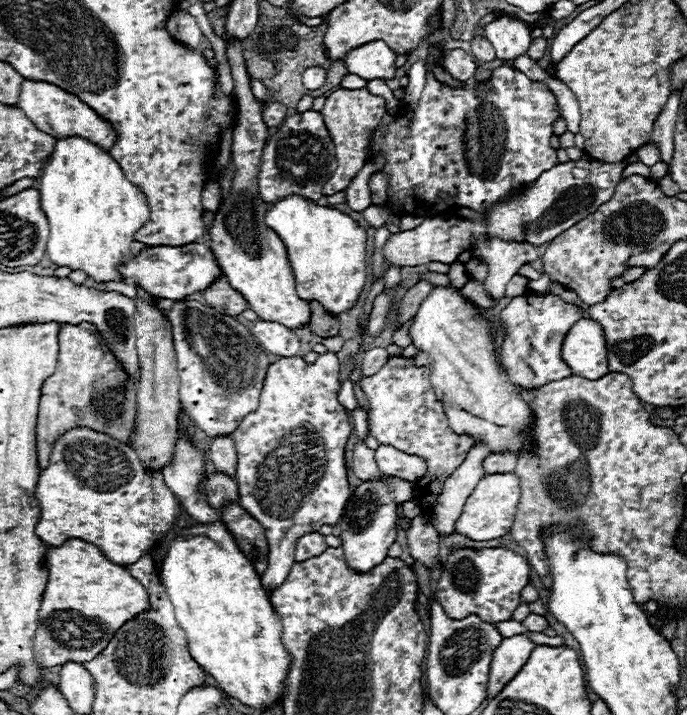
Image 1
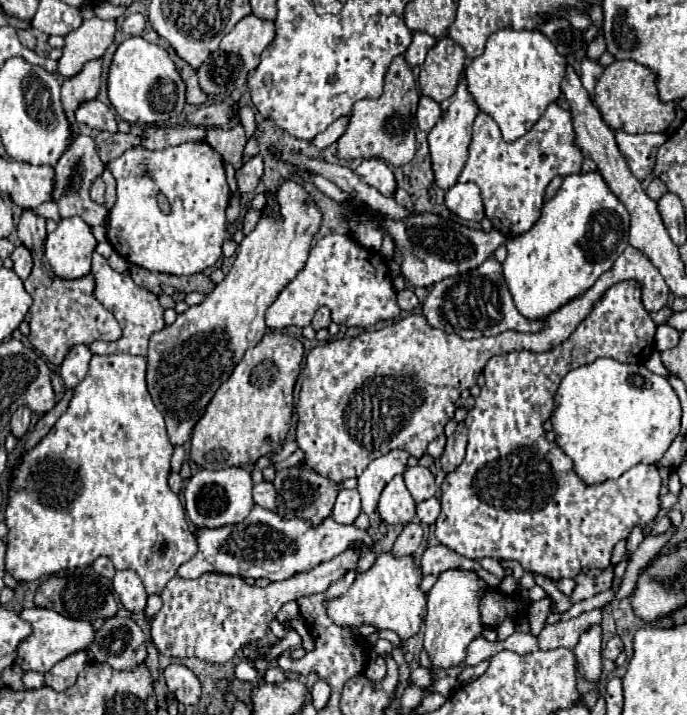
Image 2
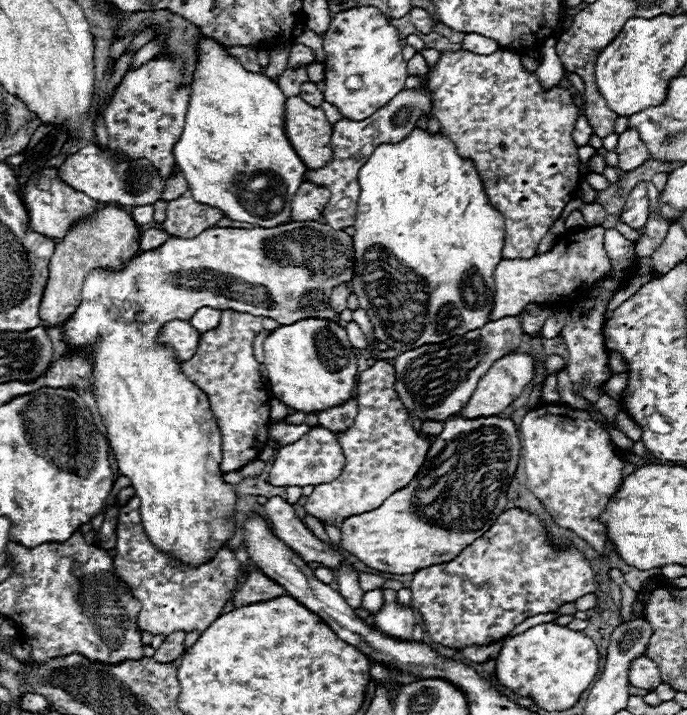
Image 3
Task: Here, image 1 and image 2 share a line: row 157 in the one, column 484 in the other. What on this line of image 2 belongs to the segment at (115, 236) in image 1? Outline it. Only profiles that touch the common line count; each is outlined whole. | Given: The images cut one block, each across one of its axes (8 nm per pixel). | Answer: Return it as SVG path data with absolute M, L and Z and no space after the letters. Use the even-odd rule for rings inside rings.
M502 28L488 38L484 54L474 58L466 68L466 82L478 108L496 120L496 124L502 130L502 138L506 142L514 142L538 122L538 118L544 114L550 102L556 102L556 98L560 96L560 82L564 78L564 72L566 72L566 58L556 52L554 44L540 30Z

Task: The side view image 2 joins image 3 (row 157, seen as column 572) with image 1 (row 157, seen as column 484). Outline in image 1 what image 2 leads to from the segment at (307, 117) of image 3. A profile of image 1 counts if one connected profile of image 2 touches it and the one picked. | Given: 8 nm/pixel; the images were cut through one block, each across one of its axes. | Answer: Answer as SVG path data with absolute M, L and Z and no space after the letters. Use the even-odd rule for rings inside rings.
M366 88L362 90L336 90L330 96L326 96L324 108L320 110L324 124L336 144L336 158L338 158L338 168L332 174L332 178L324 184L324 194L330 196L334 192L346 190L346 186L350 184L350 180L356 176L356 172L364 166L364 154L366 154L366 146L368 146L368 138L372 128L376 128L376 122L380 122L382 114L384 114L384 98L370 94Z

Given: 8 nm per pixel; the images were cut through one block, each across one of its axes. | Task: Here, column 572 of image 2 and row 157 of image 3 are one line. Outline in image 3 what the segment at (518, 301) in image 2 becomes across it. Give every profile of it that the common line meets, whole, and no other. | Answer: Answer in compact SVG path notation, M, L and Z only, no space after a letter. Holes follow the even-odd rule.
M204 38L198 44L198 64L190 82L190 104L180 140L174 146L176 166L182 170L192 198L202 204L220 208L228 218L250 222L256 226L276 226L290 220L292 198L298 192L306 166L290 146L284 132L284 102L286 96L276 82L262 74L252 74L228 54L226 46L214 38Z

